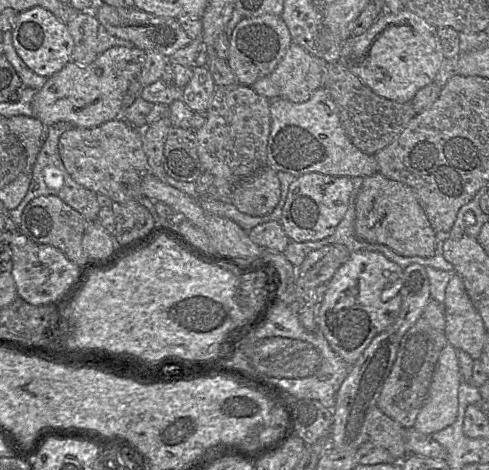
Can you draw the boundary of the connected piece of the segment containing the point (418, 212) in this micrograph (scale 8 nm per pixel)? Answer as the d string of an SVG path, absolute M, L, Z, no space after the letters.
M380 172L364 177L356 199L355 232L366 241L387 245L405 256L432 256L435 252L436 231L414 191Z

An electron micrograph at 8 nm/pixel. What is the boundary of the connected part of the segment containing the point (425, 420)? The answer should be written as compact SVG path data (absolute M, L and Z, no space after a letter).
M447 343L439 355L428 396L413 428L432 435L451 425L457 417L460 384L457 349Z

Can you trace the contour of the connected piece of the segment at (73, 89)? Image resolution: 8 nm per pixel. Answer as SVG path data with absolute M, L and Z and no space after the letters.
M114 46L99 54L90 64L68 62L37 91L33 100L34 117L46 127L68 122L82 128L93 128L120 118L123 98L130 84L139 77L145 60L146 51L140 48Z

